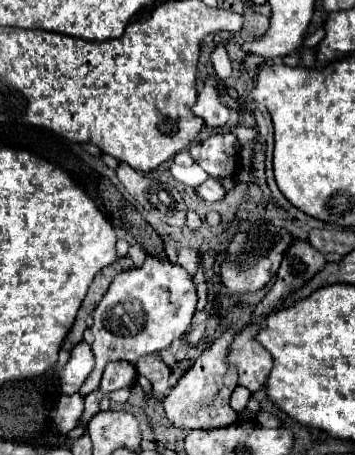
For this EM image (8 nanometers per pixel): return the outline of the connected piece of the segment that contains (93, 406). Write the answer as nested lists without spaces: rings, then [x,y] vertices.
[[[100,389],[92,391],[92,393],[86,397],[86,407],[84,407],[84,415],[82,415],[80,425],[86,425],[86,423],[88,423],[88,419],[90,419],[94,413],[98,413],[98,405],[100,405],[102,397],[104,397],[104,393],[102,393]]]

